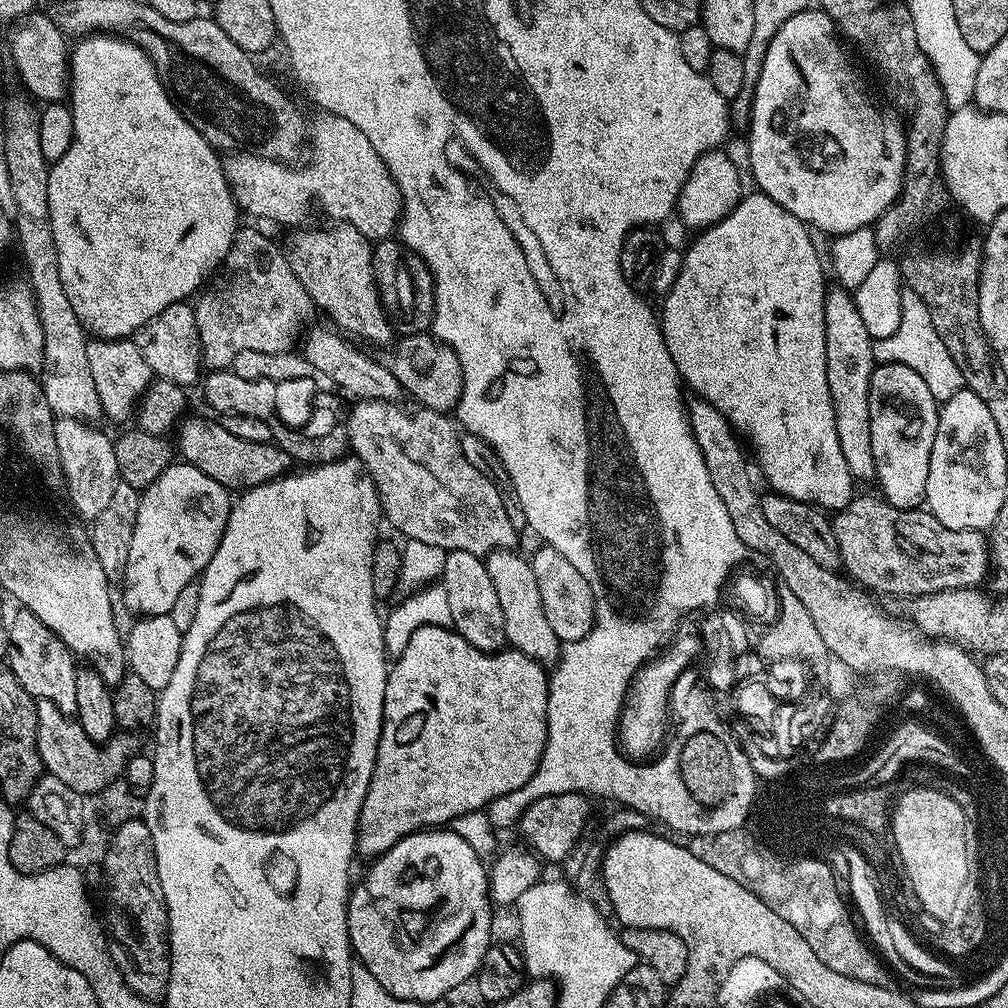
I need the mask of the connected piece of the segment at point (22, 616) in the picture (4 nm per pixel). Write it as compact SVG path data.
M23 610L11 613L8 629L10 630L10 650L7 654L8 666L22 682L22 686L36 700L54 702L58 710L69 718L75 717L76 699L78 698L77 657L64 645L62 638L52 633L34 614Z

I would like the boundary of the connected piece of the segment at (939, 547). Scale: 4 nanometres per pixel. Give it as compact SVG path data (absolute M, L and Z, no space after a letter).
M857 495L846 507L839 509L832 520L832 529L836 535L836 541L838 542L840 563L843 571L847 573L859 587L872 594L877 594L876 592L885 592L888 596L905 596L905 598L911 598L913 596L929 596L932 592L945 592L951 588L971 588L979 585L981 581L987 577L988 541L984 532L975 532L974 530L950 530L950 526L942 526L942 522L938 522L938 518L934 518L932 513L927 510L896 508L879 495L876 496Z

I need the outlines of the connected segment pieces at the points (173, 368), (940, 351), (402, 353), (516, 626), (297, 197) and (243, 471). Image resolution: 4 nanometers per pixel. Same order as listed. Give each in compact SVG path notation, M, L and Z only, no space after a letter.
M181 302L166 306L150 323L135 333L134 343L146 358L153 377L169 380L181 386L189 386L201 379L202 357L200 355L200 335L196 325L196 310L191 303Z
M911 290L900 293L900 321L898 330L884 334L884 337L873 343L874 358L877 364L901 364L910 366L926 382L930 394L934 394L937 402L954 398L964 388L962 370L958 370L958 362L946 350L946 342L938 338L938 330L934 330L934 322L930 322L930 310L926 310L926 302Z
M428 332L404 334L399 340L400 337L395 341L392 357L387 357L386 363L398 378L401 389L407 395L409 392L417 400L417 405L435 412L451 413L460 401L464 385L464 371L456 351Z
M501 550L489 552L486 557L490 579L495 593L498 594L499 605L502 606L507 643L530 659L545 666L552 666L560 658L562 641L558 634L554 634L554 629L544 613L542 594L538 594L538 578L534 578L532 565L518 553L516 550Z
M321 111L319 115L316 121L311 121L306 137L310 152L312 148L312 161L296 166L301 168L254 156L251 152L234 152L223 157L226 182L237 209L260 220L300 226L312 208L312 200L317 200L329 221L347 222L373 242L389 239L397 231L404 199L390 170L386 170L386 162L378 158L378 150L374 150L370 138L354 122L332 112Z
M189 415L181 419L175 429L174 448L183 463L202 470L214 482L226 489L247 490L257 488L271 480L278 480L293 467L292 455L275 442L246 442L242 438L234 438L230 430L222 422L216 424L212 420L203 420L200 416Z

